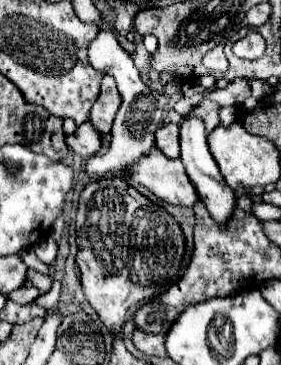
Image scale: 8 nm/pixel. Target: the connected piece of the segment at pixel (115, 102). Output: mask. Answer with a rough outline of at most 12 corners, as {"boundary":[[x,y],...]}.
{"boundary":[[105,75],[101,93],[91,109],[91,125],[109,133],[121,95],[115,79]]}

